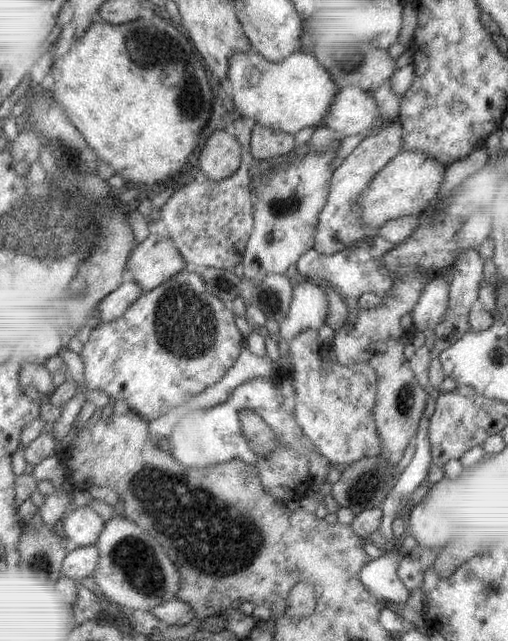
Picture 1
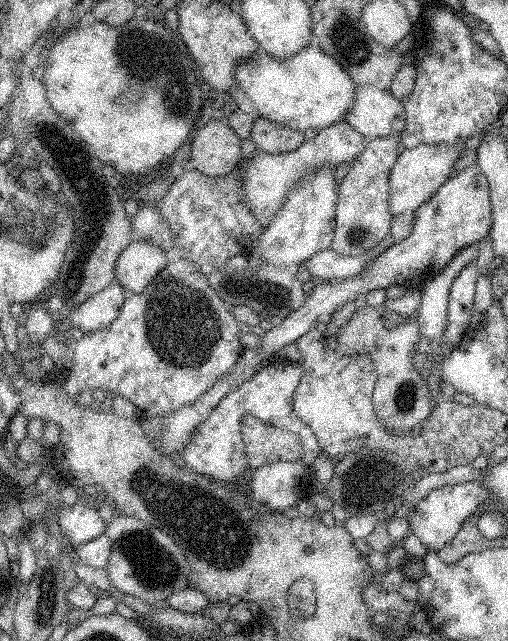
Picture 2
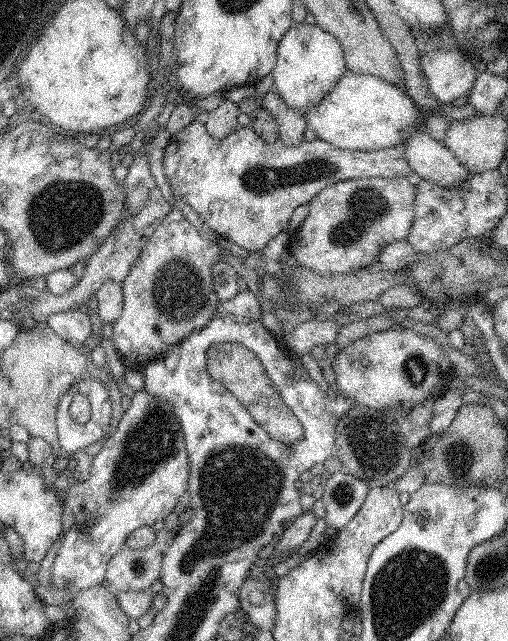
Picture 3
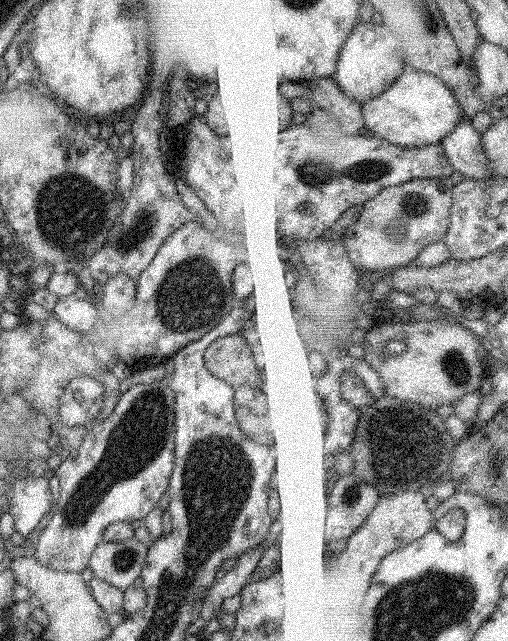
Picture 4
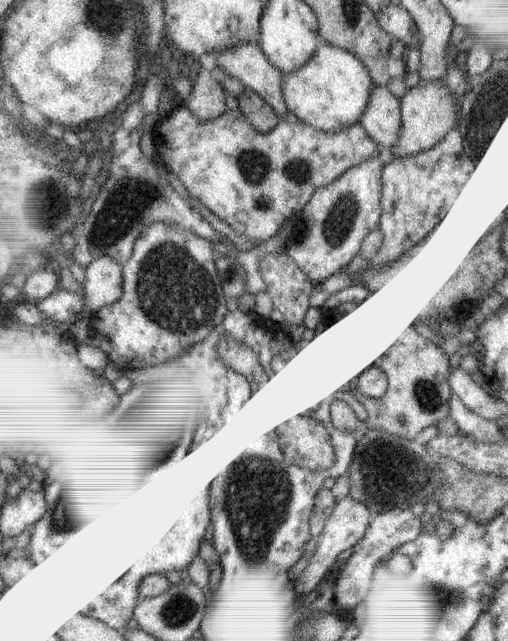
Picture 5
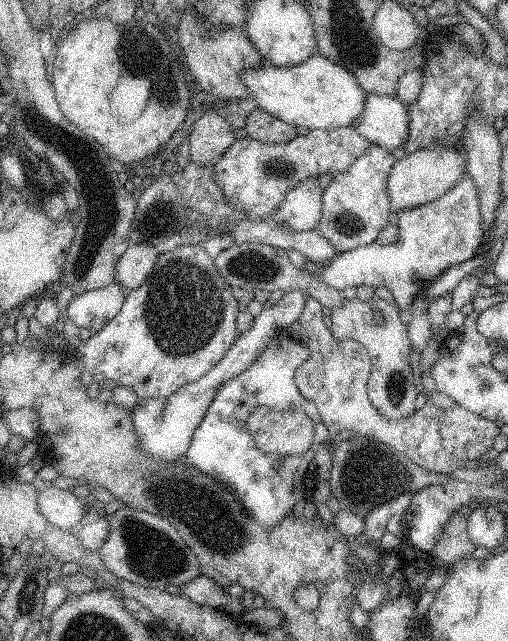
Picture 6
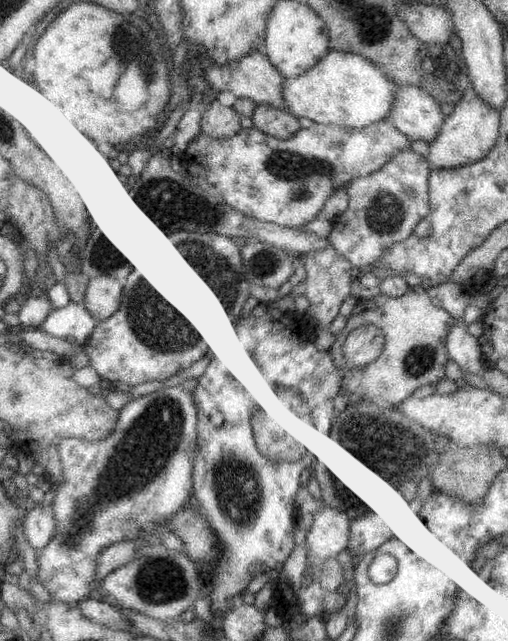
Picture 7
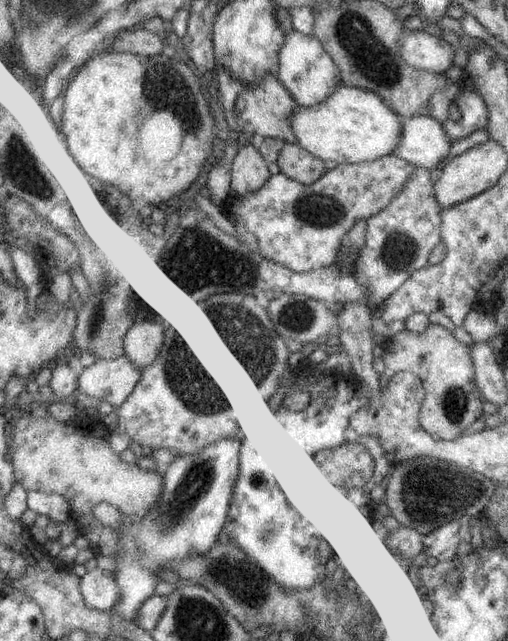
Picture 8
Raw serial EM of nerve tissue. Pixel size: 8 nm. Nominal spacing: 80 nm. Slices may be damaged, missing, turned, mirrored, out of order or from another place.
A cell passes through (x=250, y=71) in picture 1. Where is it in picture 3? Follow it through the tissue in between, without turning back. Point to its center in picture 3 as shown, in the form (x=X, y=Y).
(x=363, y=114)

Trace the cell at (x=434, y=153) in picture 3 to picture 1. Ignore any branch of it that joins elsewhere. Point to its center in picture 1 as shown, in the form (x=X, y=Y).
(x=351, y=113)

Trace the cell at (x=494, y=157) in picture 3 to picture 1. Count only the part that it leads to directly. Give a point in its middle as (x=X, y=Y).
(x=408, y=185)

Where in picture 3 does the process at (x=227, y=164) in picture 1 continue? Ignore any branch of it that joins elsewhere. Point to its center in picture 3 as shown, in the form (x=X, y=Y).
(x=221, y=121)

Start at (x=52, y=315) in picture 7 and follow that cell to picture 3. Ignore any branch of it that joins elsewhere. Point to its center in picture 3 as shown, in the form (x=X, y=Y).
(x=74, y=326)

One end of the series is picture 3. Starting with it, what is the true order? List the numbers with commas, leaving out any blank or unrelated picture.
3, 4, 5, 7, 8, 6, 2, 1

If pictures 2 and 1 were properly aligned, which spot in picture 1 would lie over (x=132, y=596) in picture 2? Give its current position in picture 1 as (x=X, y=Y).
(x=127, y=605)

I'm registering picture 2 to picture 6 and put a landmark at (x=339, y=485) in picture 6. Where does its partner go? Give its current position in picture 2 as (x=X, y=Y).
(x=337, y=489)

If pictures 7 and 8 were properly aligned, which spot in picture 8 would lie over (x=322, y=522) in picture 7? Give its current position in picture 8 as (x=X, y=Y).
(x=392, y=532)

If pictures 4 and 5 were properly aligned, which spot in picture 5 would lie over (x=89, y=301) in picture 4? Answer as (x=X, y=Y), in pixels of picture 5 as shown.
(x=73, y=298)

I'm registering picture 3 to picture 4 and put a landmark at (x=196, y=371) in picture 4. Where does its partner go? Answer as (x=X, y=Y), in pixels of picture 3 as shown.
(x=201, y=376)

